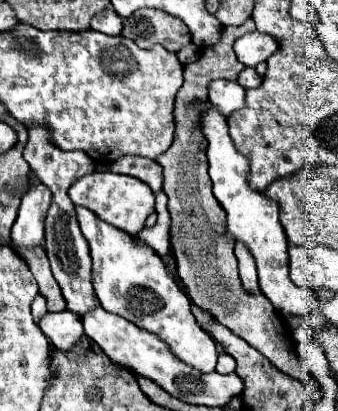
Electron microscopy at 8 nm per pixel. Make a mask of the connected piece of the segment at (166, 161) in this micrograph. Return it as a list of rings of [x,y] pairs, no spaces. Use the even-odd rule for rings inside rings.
[[[246,19],[238,27],[224,27],[216,45],[202,49],[194,63],[184,67],[184,85],[176,97],[174,109],[174,141],[166,153],[156,161],[164,167],[164,193],[168,195],[168,211],[172,215],[170,243],[178,261],[180,281],[188,291],[188,297],[216,321],[240,335],[252,347],[256,347],[274,367],[302,381],[312,381],[312,375],[302,367],[298,353],[290,347],[290,335],[284,331],[284,319],[274,313],[272,303],[262,295],[250,295],[244,291],[238,277],[238,261],[234,255],[234,241],[226,237],[224,209],[212,195],[212,183],[208,177],[208,141],[202,133],[202,103],[208,103],[208,85],[216,79],[236,81],[238,73],[246,67],[234,53],[234,41],[254,31],[254,19]]]

